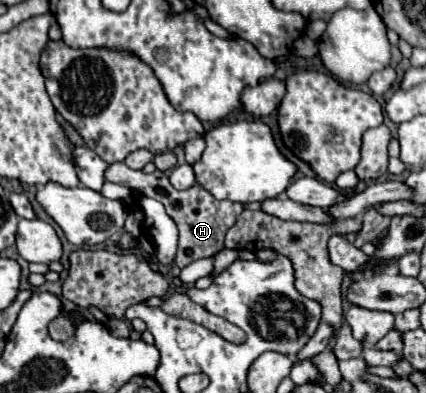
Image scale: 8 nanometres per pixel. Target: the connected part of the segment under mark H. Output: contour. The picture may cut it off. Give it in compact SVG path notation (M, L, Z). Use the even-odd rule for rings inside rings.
M124 162L110 164L110 168L106 170L106 180L114 182L114 184L128 186L132 192L142 192L144 196L154 198L154 200L164 204L166 214L176 222L178 232L180 232L178 254L174 260L174 264L178 268L184 268L184 266L188 266L200 258L216 256L224 248L224 236L226 236L228 228L232 228L236 224L238 216L244 210L244 204L240 204L240 202L228 202L228 200L212 198L212 194L208 194L208 190L204 190L198 184L188 188L188 190L174 190L174 186L170 184L170 180L166 178L164 172L154 170L152 174L144 174L142 170L128 168Z

